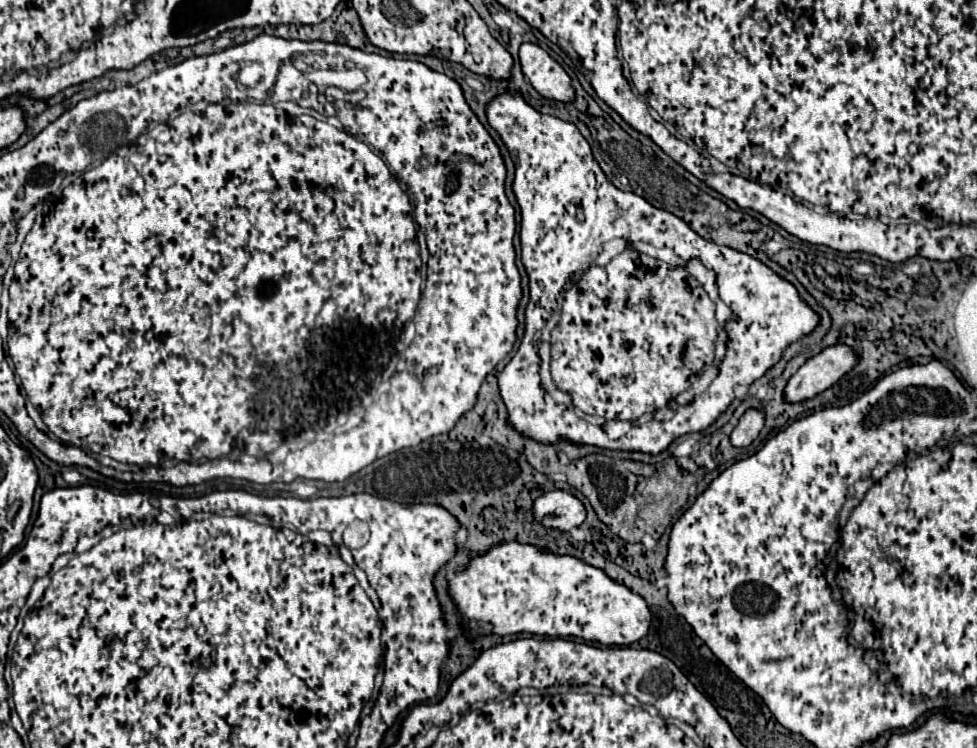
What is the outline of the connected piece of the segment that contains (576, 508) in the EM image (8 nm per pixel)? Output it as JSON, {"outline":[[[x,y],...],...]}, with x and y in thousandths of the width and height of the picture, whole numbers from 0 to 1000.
{"outline":[[[563,656],[547,670],[547,694],[561,707],[583,710],[600,694],[600,680],[594,667],[581,656]]]}

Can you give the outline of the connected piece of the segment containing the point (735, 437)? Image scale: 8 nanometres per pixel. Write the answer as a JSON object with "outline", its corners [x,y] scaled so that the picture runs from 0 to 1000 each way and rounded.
{"outline":[[[768,547],[762,552],[762,557],[757,560],[757,566],[751,571],[749,582],[747,582],[747,592],[751,598],[766,598],[778,579],[778,574],[782,571],[782,555],[780,549]]]}

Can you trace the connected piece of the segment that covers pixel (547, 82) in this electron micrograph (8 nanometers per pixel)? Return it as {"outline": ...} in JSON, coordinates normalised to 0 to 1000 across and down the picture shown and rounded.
{"outline":[[[536,57],[532,63],[532,87],[538,106],[555,130],[575,138],[588,135],[585,106],[557,66],[547,57]]]}

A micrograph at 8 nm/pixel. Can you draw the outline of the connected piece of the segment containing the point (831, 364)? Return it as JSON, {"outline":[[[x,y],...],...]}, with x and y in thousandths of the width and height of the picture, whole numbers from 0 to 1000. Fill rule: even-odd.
{"outline":[[[854,461],[827,480],[805,515],[805,539],[821,539],[852,517],[876,488],[876,472],[866,461]]]}

